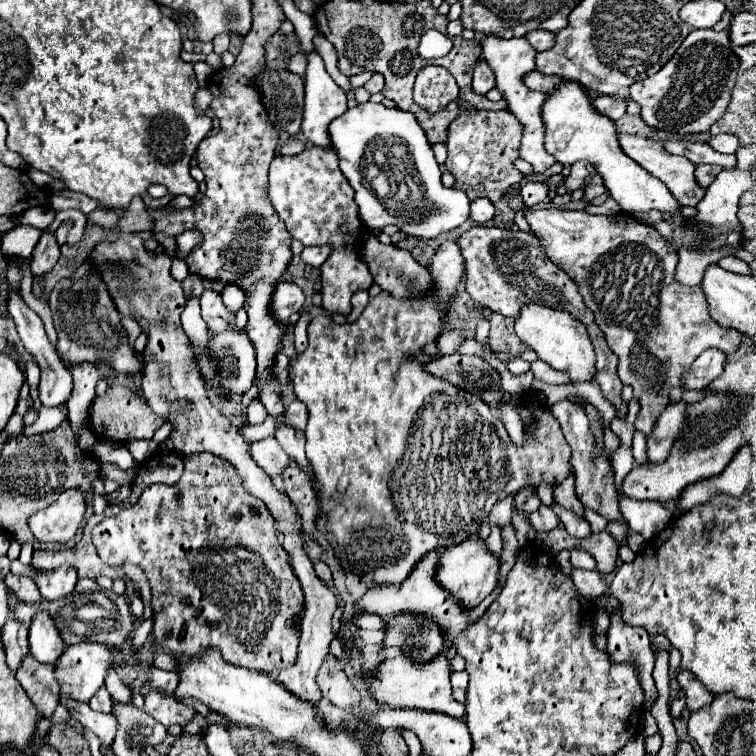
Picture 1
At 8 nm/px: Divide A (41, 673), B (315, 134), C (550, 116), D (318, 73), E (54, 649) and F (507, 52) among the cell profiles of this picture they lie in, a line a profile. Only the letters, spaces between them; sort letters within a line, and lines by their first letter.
A
B D
C
E
F

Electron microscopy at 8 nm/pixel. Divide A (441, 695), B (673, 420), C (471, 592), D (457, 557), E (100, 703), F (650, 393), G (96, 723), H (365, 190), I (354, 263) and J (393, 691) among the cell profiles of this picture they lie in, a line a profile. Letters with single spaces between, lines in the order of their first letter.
A J
B
C D
E
F
G
H
I

